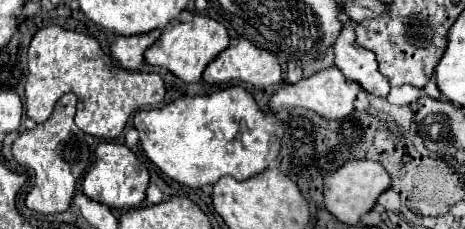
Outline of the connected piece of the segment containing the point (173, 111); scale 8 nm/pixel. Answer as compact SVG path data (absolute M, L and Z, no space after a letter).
M238 85L212 95L180 97L174 103L158 109L142 109L134 117L134 127L140 133L140 141L146 157L154 165L158 165L158 169L164 175L192 189L212 185L224 175L244 181L262 173L264 169L268 169L272 161L276 161L280 153L280 141L284 135L284 125L276 119L276 115L260 111L254 97L244 87Z

